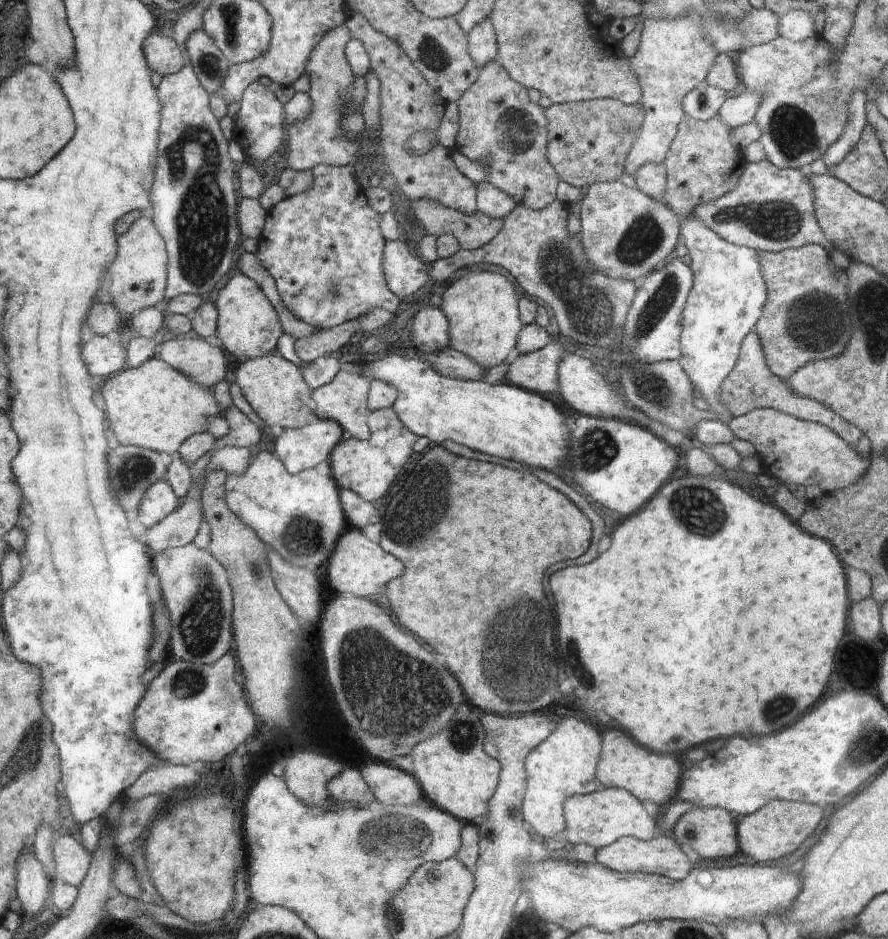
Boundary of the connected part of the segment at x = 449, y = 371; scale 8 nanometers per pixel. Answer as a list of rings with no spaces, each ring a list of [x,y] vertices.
[[[450,346],[440,352],[430,354],[419,354],[424,360],[432,362],[432,368],[440,372],[442,376],[458,380],[482,381],[484,368],[478,366],[477,362],[470,360],[468,356],[452,350]]]

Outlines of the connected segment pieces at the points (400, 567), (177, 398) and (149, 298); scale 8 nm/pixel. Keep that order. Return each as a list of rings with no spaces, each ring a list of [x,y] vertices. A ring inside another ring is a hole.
[[[350,528],[340,536],[338,546],[328,560],[327,589],[330,593],[346,592],[348,595],[368,598],[382,591],[382,586],[387,587],[392,578],[398,578],[402,574],[404,574],[404,564],[400,560],[396,560],[392,554],[386,554],[382,546],[370,542],[360,530]]]
[[[159,356],[151,358],[140,368],[126,368],[113,375],[105,382],[102,393],[106,397],[108,420],[120,444],[141,446],[169,454],[179,452],[191,436],[210,431],[212,416],[224,414],[215,390],[198,384]]]
[[[144,215],[132,228],[119,236],[120,256],[110,266],[109,285],[111,299],[124,315],[133,318],[138,313],[152,308],[166,299],[169,274],[171,271],[171,255],[167,240],[156,226],[151,215]]]

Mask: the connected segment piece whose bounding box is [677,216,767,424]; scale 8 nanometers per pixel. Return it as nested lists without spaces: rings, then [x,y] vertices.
[[[686,218],[681,242],[688,249],[691,258],[692,272],[696,272],[696,288],[688,298],[688,316],[684,316],[684,360],[677,360],[696,384],[699,396],[710,406],[710,410],[718,416],[718,421],[728,424],[734,417],[720,400],[720,386],[724,378],[734,370],[738,360],[742,341],[758,322],[762,307],[767,304],[767,283],[760,270],[759,252],[750,247],[741,247],[724,240],[719,233],[712,232],[707,224],[698,218]]]

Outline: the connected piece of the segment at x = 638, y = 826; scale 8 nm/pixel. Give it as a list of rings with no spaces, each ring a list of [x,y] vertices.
[[[604,787],[588,796],[571,796],[566,800],[565,816],[567,828],[562,836],[567,837],[571,848],[577,844],[587,844],[598,849],[614,843],[623,836],[636,837],[643,841],[654,840],[658,836],[654,820],[644,810],[644,806],[636,800],[633,793],[621,788]]]

